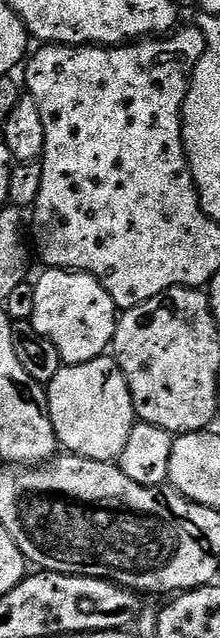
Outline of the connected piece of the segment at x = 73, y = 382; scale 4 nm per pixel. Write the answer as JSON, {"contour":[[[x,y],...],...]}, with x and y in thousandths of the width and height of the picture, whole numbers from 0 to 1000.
{"contour":[[[505,556],[277,574],[209,603],[209,625],[218,652],[277,704],[414,721],[541,723],[573,687],[591,687],[591,674],[627,660],[573,592]]]}

